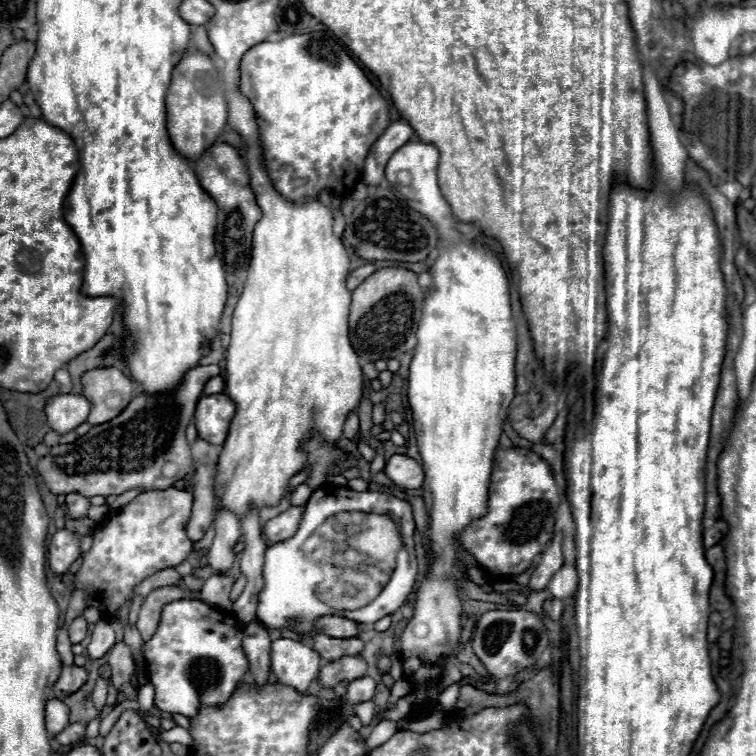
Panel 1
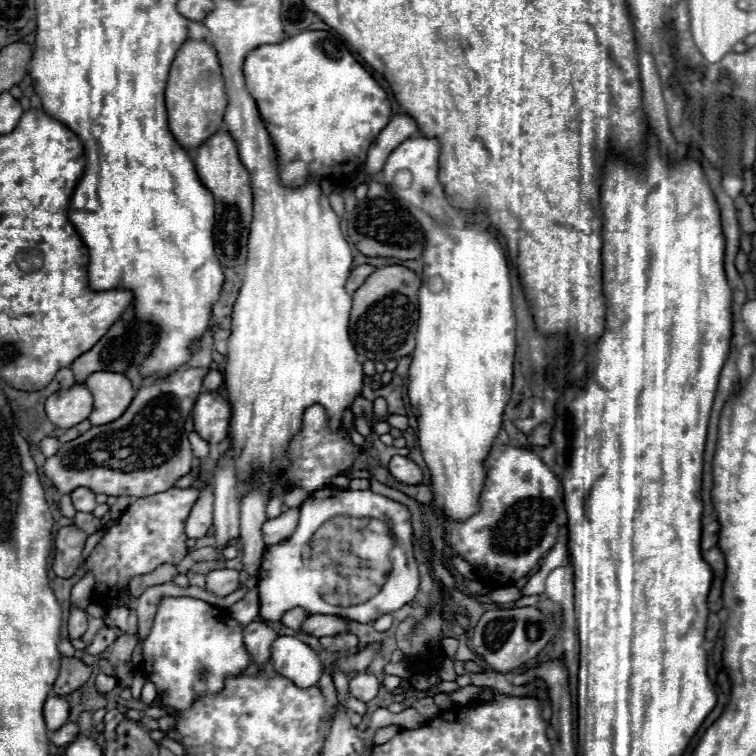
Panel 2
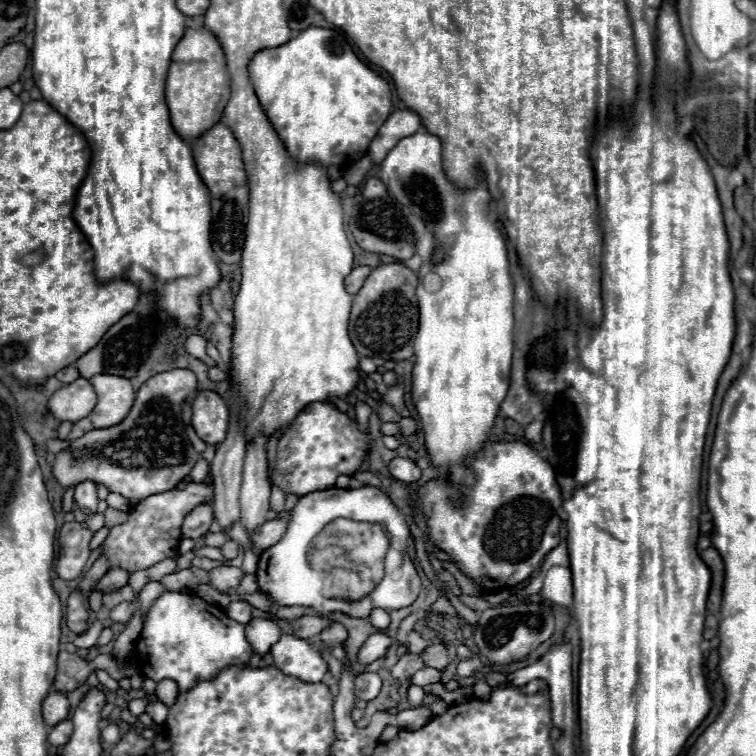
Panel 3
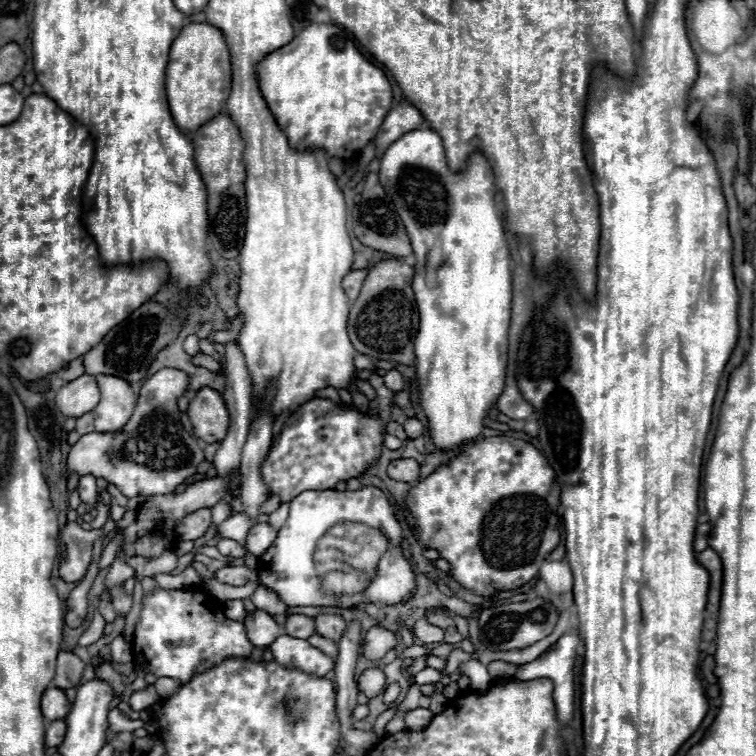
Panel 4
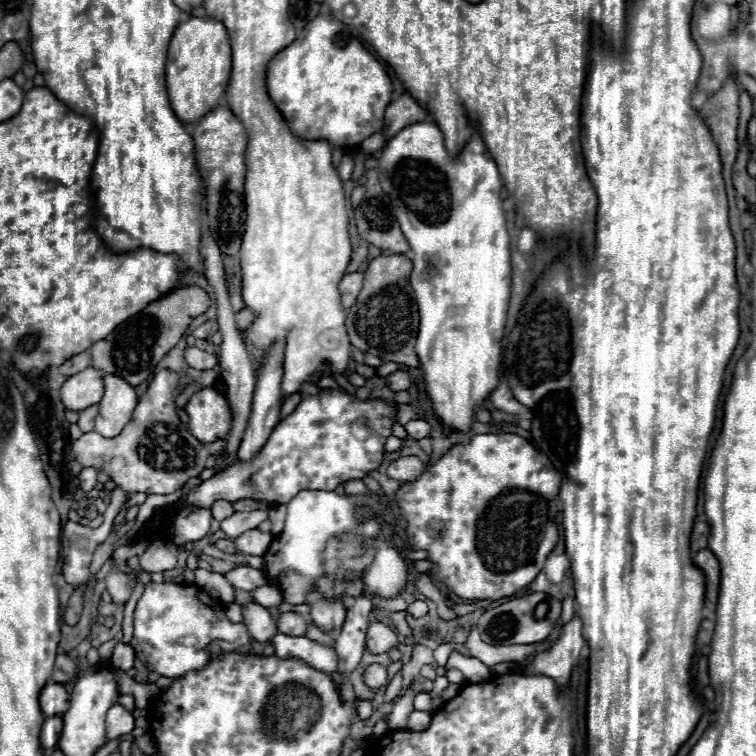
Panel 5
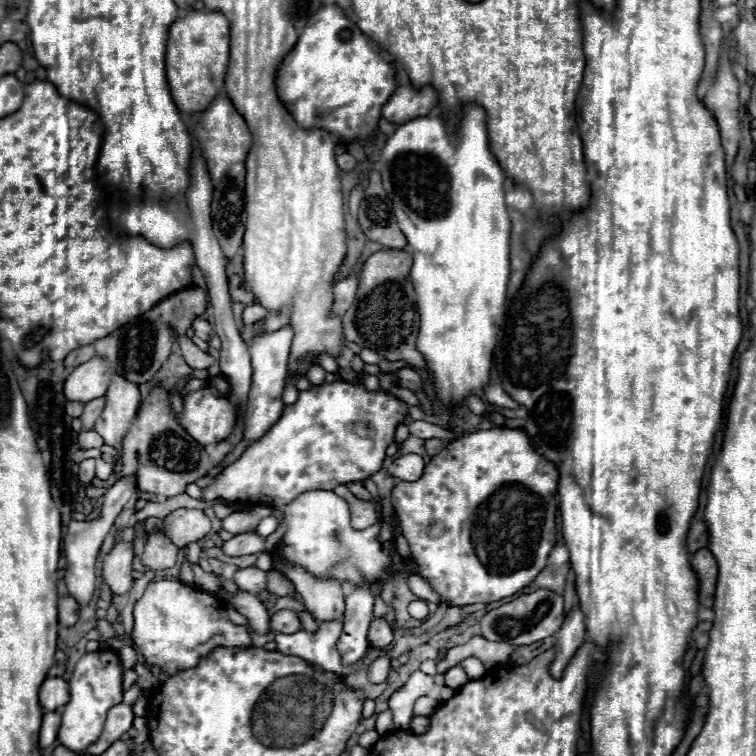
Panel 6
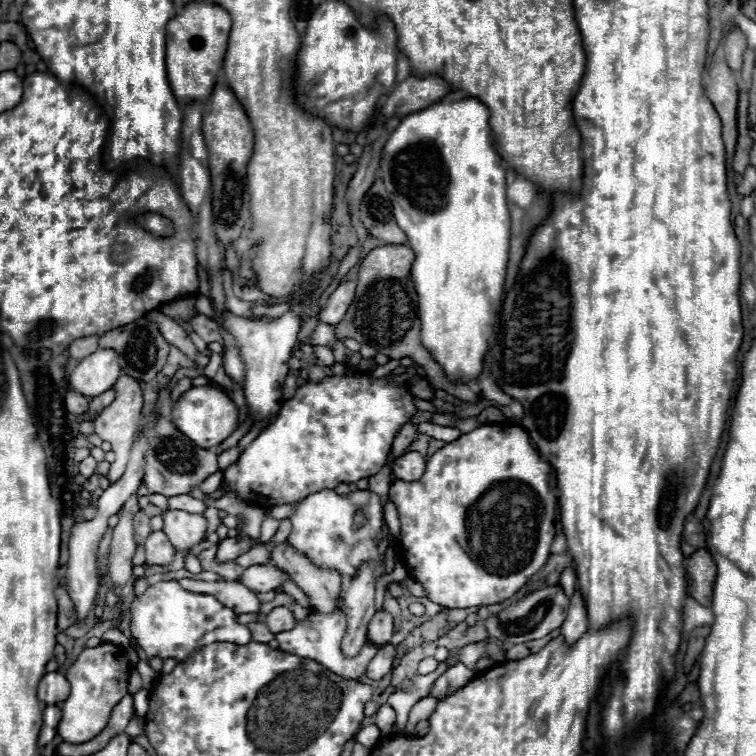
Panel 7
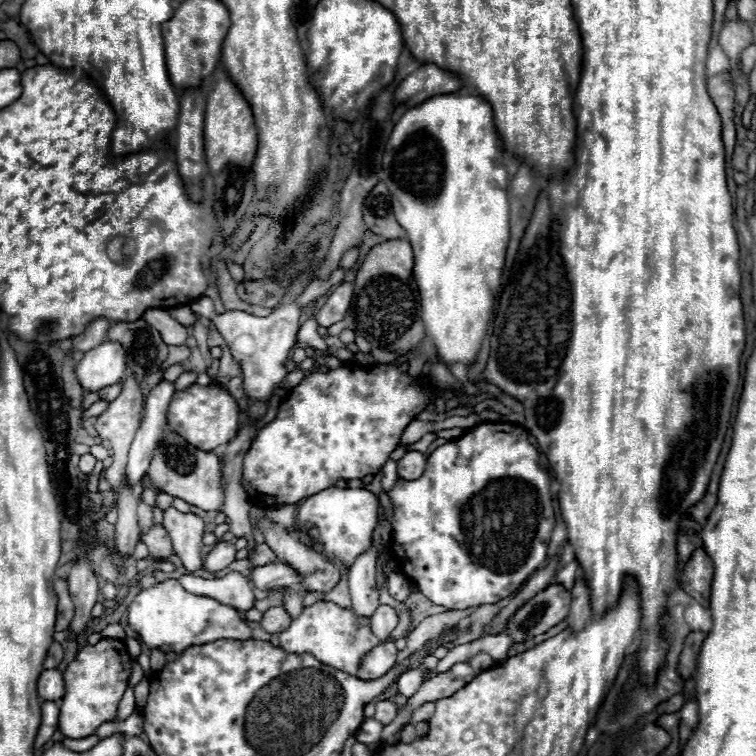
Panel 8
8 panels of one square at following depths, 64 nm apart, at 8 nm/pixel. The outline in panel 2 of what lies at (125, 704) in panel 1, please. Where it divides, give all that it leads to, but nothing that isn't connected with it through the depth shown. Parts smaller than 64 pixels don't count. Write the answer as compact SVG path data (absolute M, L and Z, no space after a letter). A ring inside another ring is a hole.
M112 709L108 711L103 719L104 722L103 732L115 730L115 728L123 720L123 718L124 714L120 712L118 709Z

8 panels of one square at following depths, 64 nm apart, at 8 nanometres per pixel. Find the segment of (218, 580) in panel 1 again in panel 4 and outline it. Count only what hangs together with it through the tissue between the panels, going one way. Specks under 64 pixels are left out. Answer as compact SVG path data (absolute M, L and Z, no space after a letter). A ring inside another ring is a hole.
M228 566L228 568L220 568L214 576L216 576L220 582L230 584L230 586L244 586L244 584L248 584L248 582L260 584L258 572L256 572L256 570L250 570L250 568L246 568L246 566Z

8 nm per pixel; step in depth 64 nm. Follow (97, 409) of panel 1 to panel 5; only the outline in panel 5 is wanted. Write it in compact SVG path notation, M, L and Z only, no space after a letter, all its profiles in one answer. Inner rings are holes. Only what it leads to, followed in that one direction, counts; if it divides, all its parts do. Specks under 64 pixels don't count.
M104 376L104 396L100 400L100 414L96 416L96 432L104 438L116 438L122 428L132 420L132 412L138 404L134 386L118 376Z

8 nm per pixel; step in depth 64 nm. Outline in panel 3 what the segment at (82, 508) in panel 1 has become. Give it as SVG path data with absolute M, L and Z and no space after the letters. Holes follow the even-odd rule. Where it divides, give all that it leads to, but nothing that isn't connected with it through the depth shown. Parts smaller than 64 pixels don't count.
M90 480L76 484L74 500L78 502L78 506L80 506L80 508L88 508L90 512L97 512L98 495L96 484L94 484L94 482L90 482Z

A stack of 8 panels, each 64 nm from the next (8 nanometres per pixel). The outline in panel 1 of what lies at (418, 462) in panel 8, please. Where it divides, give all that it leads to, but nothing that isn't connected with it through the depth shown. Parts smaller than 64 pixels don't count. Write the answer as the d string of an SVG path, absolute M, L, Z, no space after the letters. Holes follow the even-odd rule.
M394 454L384 468L384 474L402 488L420 488L424 480L424 470L418 462L414 462L408 456Z

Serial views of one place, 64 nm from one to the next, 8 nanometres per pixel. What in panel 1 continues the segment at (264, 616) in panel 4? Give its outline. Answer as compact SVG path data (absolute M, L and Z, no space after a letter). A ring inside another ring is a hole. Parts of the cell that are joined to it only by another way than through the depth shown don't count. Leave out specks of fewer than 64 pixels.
M250 622L244 626L244 652L250 660L250 670L254 674L256 684L268 682L270 644L272 644L270 634L262 624Z

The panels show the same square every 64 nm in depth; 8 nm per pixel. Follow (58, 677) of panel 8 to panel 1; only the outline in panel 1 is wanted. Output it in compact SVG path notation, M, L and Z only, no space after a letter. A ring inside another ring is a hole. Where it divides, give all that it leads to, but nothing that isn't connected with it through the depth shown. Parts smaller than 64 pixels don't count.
M50 698L46 702L46 730L54 736L56 732L62 732L68 724L68 706L58 698Z

